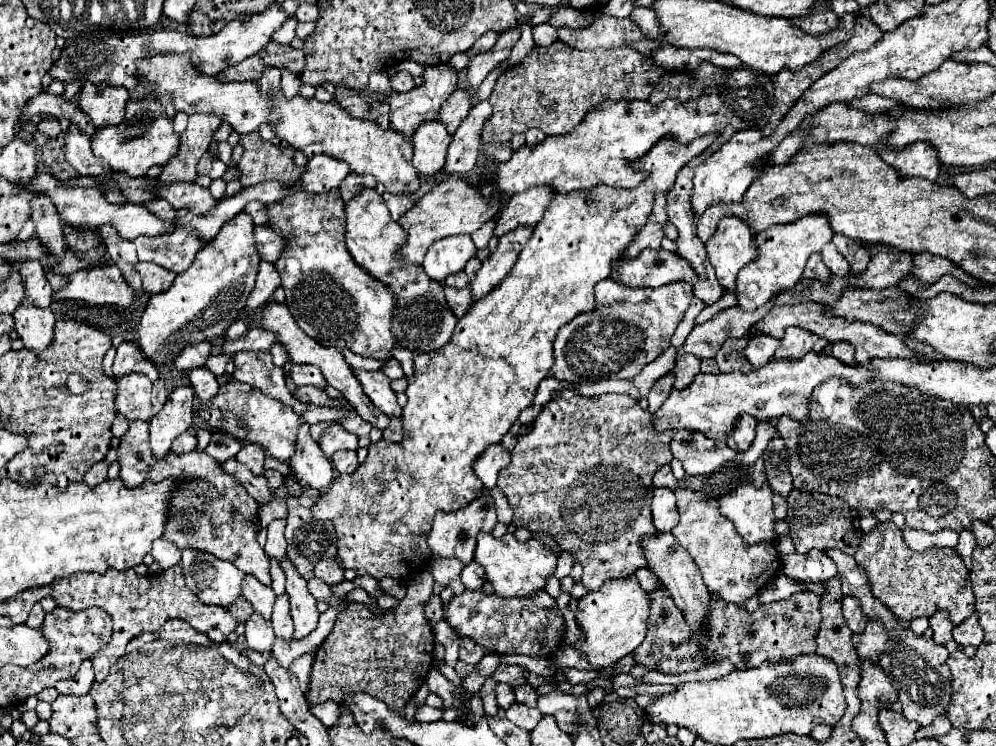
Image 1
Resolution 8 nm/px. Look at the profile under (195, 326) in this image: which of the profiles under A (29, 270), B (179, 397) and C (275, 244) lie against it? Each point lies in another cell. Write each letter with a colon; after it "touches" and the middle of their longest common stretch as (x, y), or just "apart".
A: apart
B: apart
C: touches (256, 243)

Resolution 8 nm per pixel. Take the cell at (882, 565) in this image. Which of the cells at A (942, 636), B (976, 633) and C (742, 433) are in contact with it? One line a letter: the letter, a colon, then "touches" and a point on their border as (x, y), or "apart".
A: touches (947, 612)
B: touches (965, 619)
C: apart

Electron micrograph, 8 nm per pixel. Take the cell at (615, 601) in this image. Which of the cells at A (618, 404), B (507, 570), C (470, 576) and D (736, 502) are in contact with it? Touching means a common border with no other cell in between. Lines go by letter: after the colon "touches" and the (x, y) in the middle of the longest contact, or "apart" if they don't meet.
A: touches (609, 579)
B: apart
C: apart
D: apart

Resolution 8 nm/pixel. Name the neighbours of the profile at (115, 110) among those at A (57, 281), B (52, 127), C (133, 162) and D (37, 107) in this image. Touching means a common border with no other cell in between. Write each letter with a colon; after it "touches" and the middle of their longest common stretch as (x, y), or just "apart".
A: apart
B: apart
C: touches (120, 122)
D: touches (85, 114)

